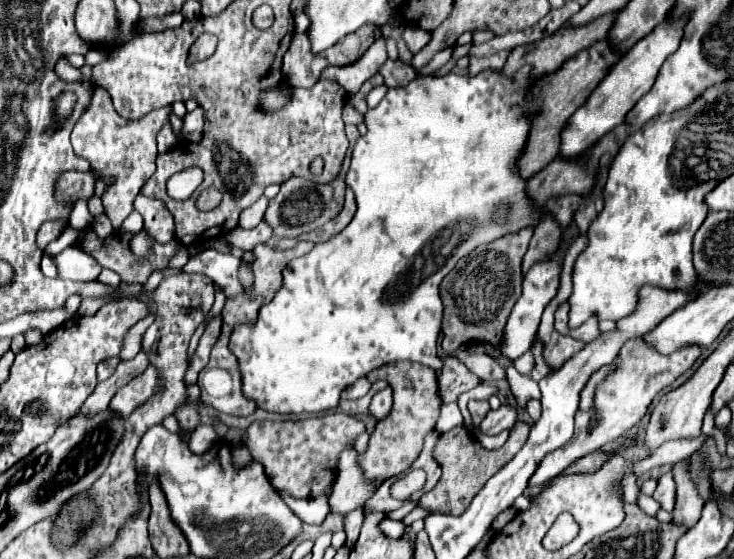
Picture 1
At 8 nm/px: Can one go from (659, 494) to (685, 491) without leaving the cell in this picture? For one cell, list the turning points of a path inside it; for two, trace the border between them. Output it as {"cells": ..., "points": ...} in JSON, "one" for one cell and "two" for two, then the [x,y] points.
{"cells":"two","points":[[671,473],[673,475],[676,488],[675,507],[672,512]]}

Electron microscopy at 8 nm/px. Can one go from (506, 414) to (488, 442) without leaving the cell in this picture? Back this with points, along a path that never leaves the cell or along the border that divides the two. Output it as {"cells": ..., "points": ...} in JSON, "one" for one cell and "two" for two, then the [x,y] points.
{"cells":"two","points":[[476,433],[486,434],[489,436],[496,436],[499,435],[502,431],[504,431],[504,429],[510,430]]}

